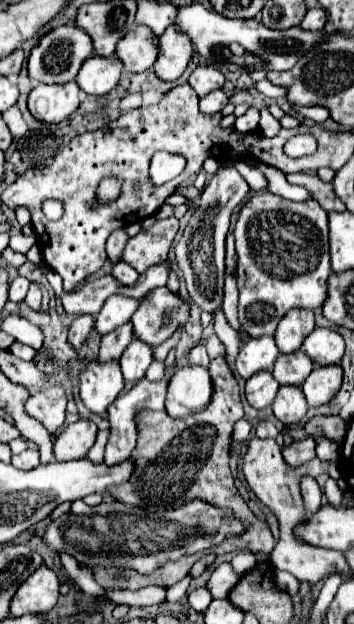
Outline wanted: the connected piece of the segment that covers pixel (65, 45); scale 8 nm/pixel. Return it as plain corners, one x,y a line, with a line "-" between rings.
73,23
61,25
61,27
53,29
53,31
49,31
47,35
43,35
39,45
33,47
29,63
27,63
29,77
33,81
45,83
45,85
73,81
77,77
77,71
81,69
83,61
89,59
91,55
93,55
93,51
91,51
91,37
83,29
75,27

